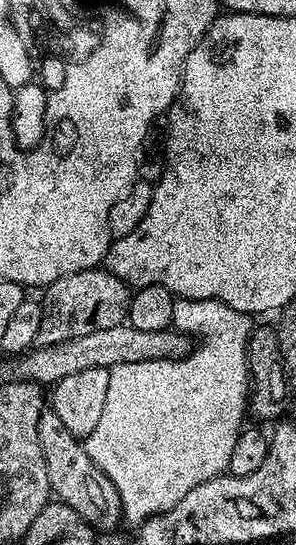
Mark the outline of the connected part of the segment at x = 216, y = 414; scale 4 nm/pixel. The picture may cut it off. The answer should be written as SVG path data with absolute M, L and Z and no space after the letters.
M177 301L173 305L172 326L194 337L202 335L202 339L184 359L135 361L112 368L103 417L83 440L91 461L115 485L126 524L140 525L153 515L170 511L195 485L203 485L203 481L222 474L229 466L231 448L246 422L247 396L251 391L249 334L255 326L254 316L216 301Z

